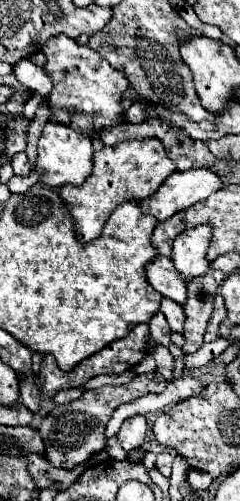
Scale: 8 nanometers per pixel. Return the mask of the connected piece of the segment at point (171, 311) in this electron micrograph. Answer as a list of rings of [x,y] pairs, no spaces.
[[[163,299],[159,311],[163,311],[163,315],[165,315],[165,319],[167,319],[171,331],[175,331],[175,333],[183,333],[185,317],[183,317],[183,307],[181,307],[181,305],[177,305],[175,301]]]

